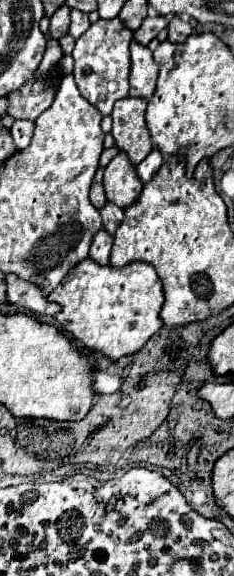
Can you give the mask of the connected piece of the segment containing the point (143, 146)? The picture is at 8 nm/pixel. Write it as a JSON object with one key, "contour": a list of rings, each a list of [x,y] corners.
{"contour":[[[123,98],[115,102],[111,112],[113,118],[113,138],[115,146],[127,154],[133,166],[137,166],[153,148],[149,130],[145,126],[145,108],[143,98]]]}

